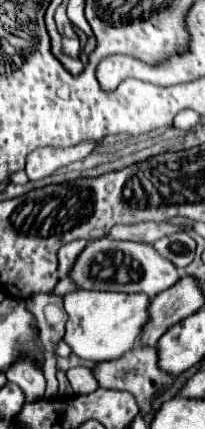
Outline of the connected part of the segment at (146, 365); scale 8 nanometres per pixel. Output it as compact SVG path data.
M136 347L130 353L124 353L118 361L98 363L94 367L94 377L96 377L96 381L98 381L100 387L122 389L122 391L132 393L136 397L142 413L150 411L150 403L154 399L154 393L160 387L170 387L170 383L174 381L172 375L164 373L162 369L158 369L158 365L156 365L156 347Z

